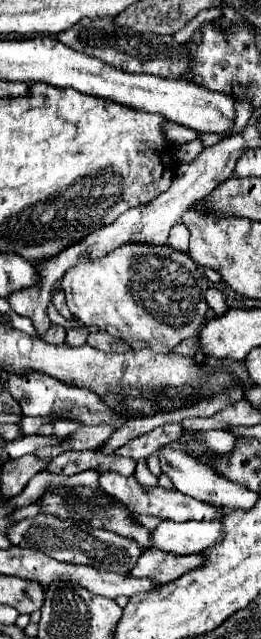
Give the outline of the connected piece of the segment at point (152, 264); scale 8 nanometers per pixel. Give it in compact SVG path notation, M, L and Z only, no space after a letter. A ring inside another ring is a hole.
M122 245L122 249L116 249L98 261L80 261L74 269L66 271L60 285L76 319L88 327L108 331L112 337L122 339L132 349L148 345L158 345L154 349L160 351L172 349L184 339L198 335L206 323L208 303L204 299L204 289L208 289L208 277L204 275L204 267L198 267L186 253L166 245Z

